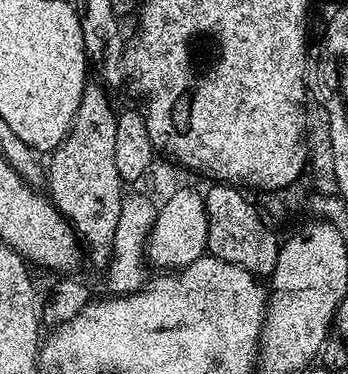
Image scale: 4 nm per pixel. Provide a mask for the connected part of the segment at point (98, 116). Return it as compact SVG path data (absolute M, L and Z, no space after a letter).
M85 83L74 122L63 142L50 153L52 161L46 164L46 180L48 176L47 191L52 203L76 228L79 239L93 246L92 256L98 260L113 247L126 184L118 174L118 161L114 158L117 109L112 109L105 89L92 83Z

